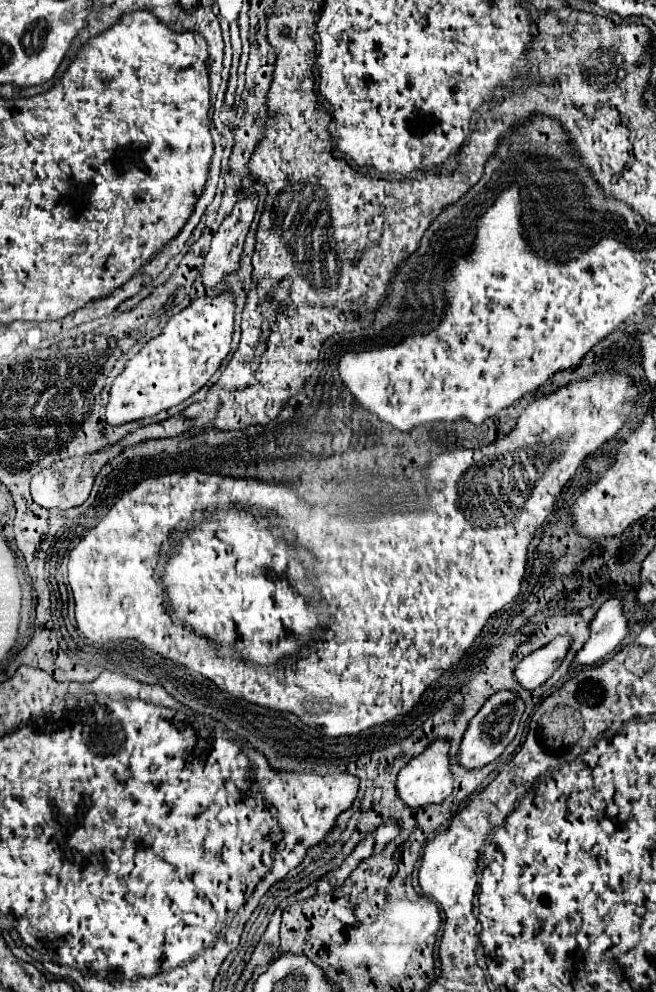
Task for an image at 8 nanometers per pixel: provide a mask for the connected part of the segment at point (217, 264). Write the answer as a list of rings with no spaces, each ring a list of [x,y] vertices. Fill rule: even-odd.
[[[256,193],[240,199],[230,211],[230,215],[222,221],[218,231],[214,233],[210,251],[204,261],[204,273],[202,273],[206,287],[220,283],[226,273],[238,269],[242,245],[250,229],[250,223],[254,219],[256,207],[258,207]]]

